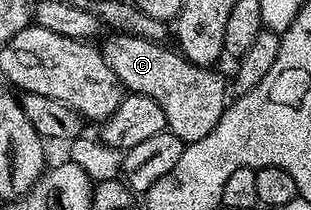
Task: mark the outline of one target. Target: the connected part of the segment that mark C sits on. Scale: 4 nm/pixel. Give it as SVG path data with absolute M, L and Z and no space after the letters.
M113 33L101 45L104 61L115 71L121 86L128 92L149 95L160 107L166 121L168 132L173 133L185 144L197 142L213 131L222 118L227 104L225 95L229 92L218 70L210 66L193 64L173 47L158 41L139 39L129 33Z

